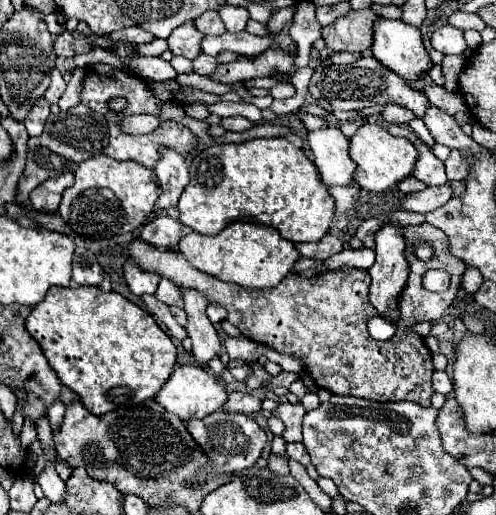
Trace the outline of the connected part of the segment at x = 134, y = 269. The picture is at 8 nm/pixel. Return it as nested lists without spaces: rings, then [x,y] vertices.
[[[127,260],[125,266],[123,266],[123,272],[125,272],[125,280],[131,288],[133,294],[137,296],[143,296],[143,294],[155,294],[157,290],[157,284],[161,280],[159,274],[151,274],[151,272],[143,272],[135,262]]]

